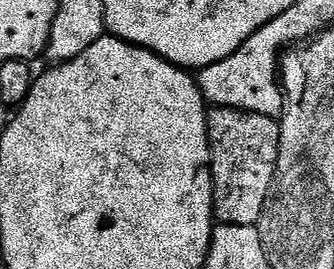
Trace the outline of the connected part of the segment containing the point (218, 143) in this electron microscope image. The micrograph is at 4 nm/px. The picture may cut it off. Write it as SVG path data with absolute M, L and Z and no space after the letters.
M214 106L208 111L207 132L211 146L213 217L221 224L255 227L277 168L279 121L268 115Z

